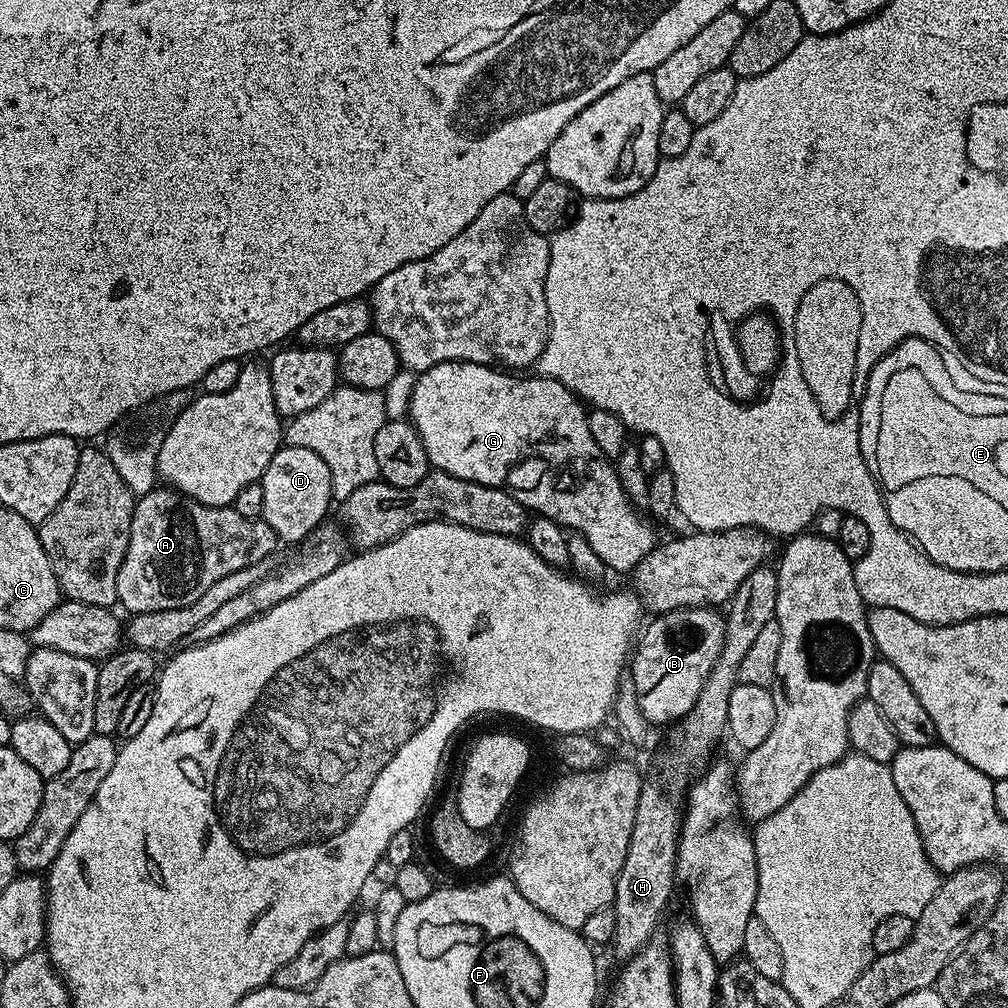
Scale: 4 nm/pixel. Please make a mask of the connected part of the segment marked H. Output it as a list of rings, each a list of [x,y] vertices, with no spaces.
[[[765,566],[746,574],[746,582],[742,582],[738,586],[738,590],[726,605],[724,645],[718,654],[718,662],[714,662],[714,670],[710,670],[694,706],[671,729],[671,731],[673,730],[672,745],[669,746],[668,752],[662,753],[660,761],[656,764],[656,769],[649,776],[647,773],[643,777],[640,785],[640,797],[638,798],[638,810],[634,814],[634,830],[630,834],[630,846],[626,850],[626,862],[622,862],[622,870],[618,874],[616,898],[611,905],[616,915],[616,929],[611,947],[616,948],[620,958],[627,958],[639,952],[645,944],[655,937],[652,935],[656,932],[656,923],[659,922],[660,915],[663,914],[664,907],[667,906],[668,899],[672,896],[672,887],[678,884],[676,844],[680,840],[680,822],[684,818],[688,790],[713,759],[712,751],[715,750],[716,743],[722,738],[725,739],[728,727],[728,699],[730,698],[730,690],[738,680],[736,668],[742,666],[742,658],[750,651],[750,646],[756,641],[757,635],[762,631],[762,626],[766,626],[766,622],[774,619],[777,602],[778,578],[776,577],[775,567]]]

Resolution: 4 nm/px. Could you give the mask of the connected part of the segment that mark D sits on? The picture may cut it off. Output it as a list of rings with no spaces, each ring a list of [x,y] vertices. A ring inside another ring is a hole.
[[[282,446],[270,458],[264,475],[258,483],[262,486],[263,520],[274,530],[277,541],[299,545],[311,537],[312,531],[325,523],[328,507],[334,504],[330,486],[330,469],[314,450]]]

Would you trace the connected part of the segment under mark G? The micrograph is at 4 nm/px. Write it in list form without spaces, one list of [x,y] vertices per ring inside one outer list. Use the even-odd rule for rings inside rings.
[[[455,360],[454,362],[442,362],[438,366],[430,366],[430,370],[419,373],[415,377],[416,385],[412,388],[412,397],[408,400],[408,412],[410,422],[418,430],[418,434],[422,438],[422,446],[426,446],[426,454],[428,455],[429,465],[435,471],[445,472],[454,478],[462,478],[463,480],[472,480],[476,484],[485,484],[491,488],[502,488],[505,492],[509,492],[514,498],[518,498],[518,502],[529,513],[545,516],[554,522],[558,522],[561,528],[571,530],[578,533],[582,538],[586,538],[590,547],[598,558],[602,560],[605,567],[613,573],[624,572],[631,573],[638,562],[642,562],[642,558],[646,554],[650,554],[656,548],[658,537],[652,529],[653,521],[651,519],[643,520],[641,509],[632,504],[630,498],[622,490],[622,485],[618,480],[618,474],[614,467],[613,461],[602,454],[602,450],[598,450],[598,442],[594,442],[593,436],[590,435],[590,426],[588,425],[588,412],[576,393],[571,392],[566,385],[557,380],[552,380],[548,376],[539,374],[513,374],[508,370],[501,370],[496,366],[487,364],[475,364],[474,362],[462,362]]]

